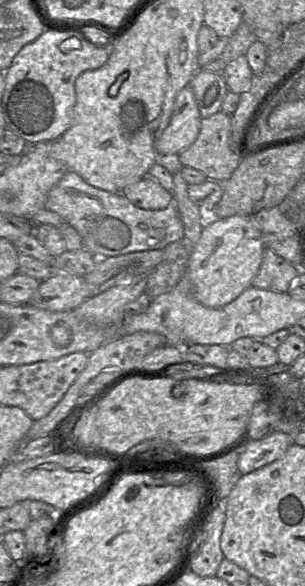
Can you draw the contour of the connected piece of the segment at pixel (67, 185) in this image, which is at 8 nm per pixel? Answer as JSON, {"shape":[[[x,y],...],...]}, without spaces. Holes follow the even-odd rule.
{"shape":[[[68,171],[49,191],[46,209],[59,214],[82,237],[83,249],[96,258],[108,258],[137,251],[164,249],[184,237],[184,226],[173,200],[164,209],[145,210],[132,204],[122,193],[112,193],[88,184],[81,176]],[[157,228],[165,228],[163,239],[151,237]]]}

